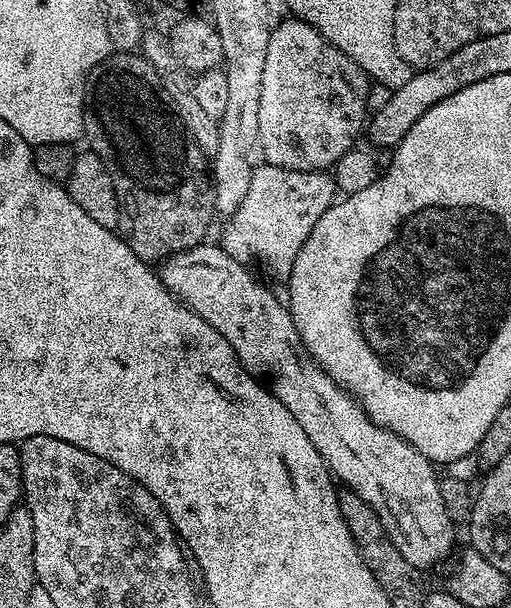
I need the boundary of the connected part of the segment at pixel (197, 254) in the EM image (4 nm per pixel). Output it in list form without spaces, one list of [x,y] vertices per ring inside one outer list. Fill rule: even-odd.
[[[204,243],[187,249],[184,253],[176,253],[167,258],[161,265],[163,286],[181,302],[201,315],[203,323],[219,334],[222,340],[233,347],[239,362],[243,364],[243,372],[253,375],[266,385],[281,403],[285,403],[289,415],[301,423],[305,435],[309,435],[309,443],[317,447],[321,459],[331,470],[336,482],[344,481],[346,488],[355,493],[375,513],[379,514],[381,523],[389,535],[389,539],[401,551],[401,555],[409,564],[426,571],[430,565],[439,565],[451,553],[455,545],[455,529],[451,517],[442,502],[441,477],[436,466],[421,451],[417,451],[408,441],[402,441],[397,434],[381,428],[367,418],[367,412],[360,407],[351,394],[344,391],[337,382],[326,373],[320,365],[316,365],[304,352],[303,341],[295,329],[291,311],[282,300],[279,301],[247,270],[242,261],[233,259],[224,251],[222,244]]]

